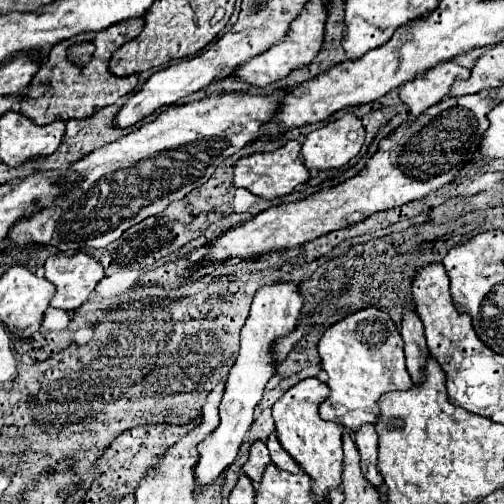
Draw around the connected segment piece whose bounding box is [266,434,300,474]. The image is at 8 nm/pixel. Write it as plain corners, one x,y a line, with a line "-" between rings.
272,434
266,442
268,450
270,450
270,458
272,458
272,464
278,466
280,470
286,470
286,472
292,472
292,474
298,474
300,468
296,468
296,464
292,464
292,456
288,456
288,452
284,452
284,448
280,448
280,442
278,442
278,436

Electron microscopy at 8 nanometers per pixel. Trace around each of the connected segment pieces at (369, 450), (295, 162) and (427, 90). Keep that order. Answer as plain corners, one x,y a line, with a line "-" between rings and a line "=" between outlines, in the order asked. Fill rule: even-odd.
364,426
360,428
360,432
354,436
356,448
360,452
360,466
362,466
362,474
364,478
376,488
382,484
380,480
380,472
376,468
378,462
378,434
374,430
374,426
=
296,140
288,142
286,146
274,150
274,152
262,152
262,154
252,154
246,158
240,158
234,166
234,186
236,188
246,188
252,194
260,198
278,198
290,194
298,184
308,182
310,172
308,168
300,162
300,144
=
454,62
438,64
426,72
422,72
414,80
402,84
400,100
410,108
412,116
420,116
424,110
438,104
448,94
448,88
456,80
466,80
468,76
470,76
470,70
466,70

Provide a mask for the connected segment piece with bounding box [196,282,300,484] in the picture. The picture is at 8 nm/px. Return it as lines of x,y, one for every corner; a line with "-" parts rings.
280,282
272,286
264,286
256,292
250,316
242,328
242,342
240,342
240,354
236,358
236,364
230,368
230,374
226,378
224,396
220,402
220,426
214,430
214,434
200,444
200,462
196,464
196,480
198,484
210,484
214,482
224,468
228,468
238,454
238,448
250,430
250,424
254,422
254,408
262,400
262,392
276,372
276,358
272,356
274,342
282,336
288,336
300,318
300,292
298,284
294,282

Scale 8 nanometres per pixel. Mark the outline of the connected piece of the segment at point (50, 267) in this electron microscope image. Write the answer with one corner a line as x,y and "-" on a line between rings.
56,254
44,264
44,278
56,286
52,308
60,310
82,306
104,276
102,264
88,254

